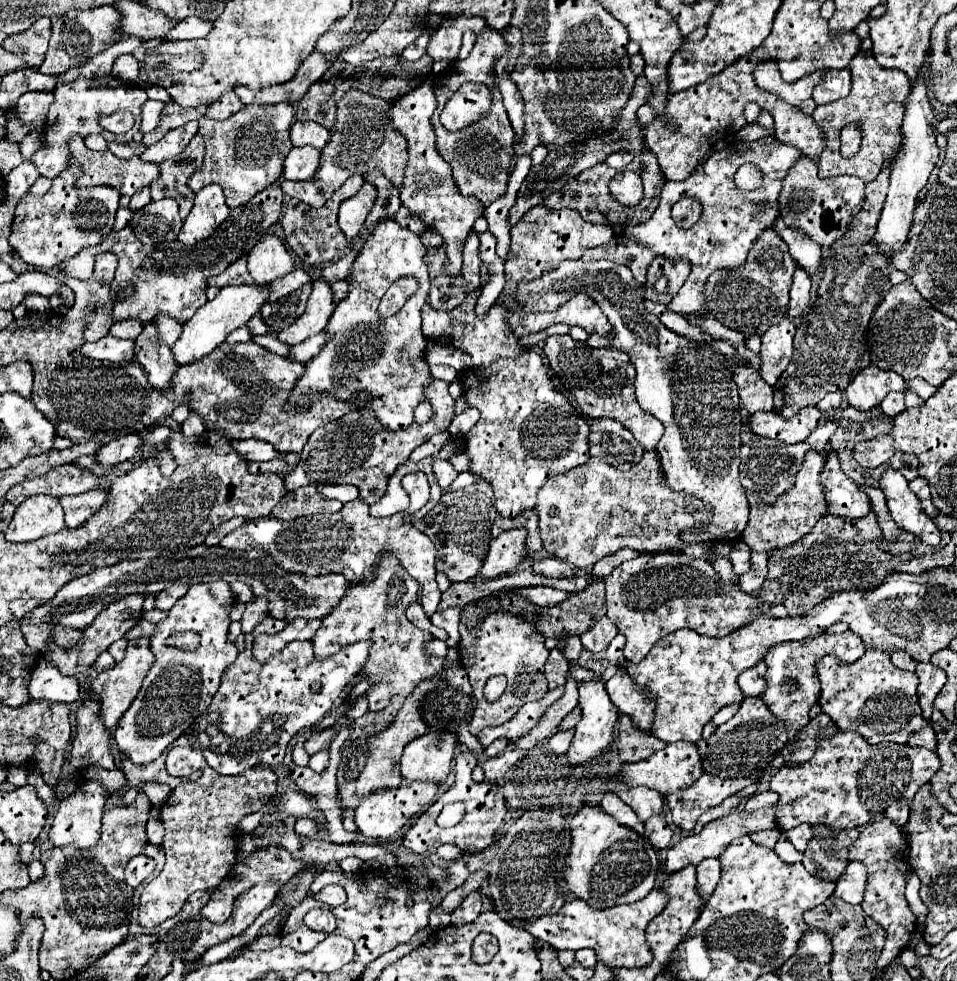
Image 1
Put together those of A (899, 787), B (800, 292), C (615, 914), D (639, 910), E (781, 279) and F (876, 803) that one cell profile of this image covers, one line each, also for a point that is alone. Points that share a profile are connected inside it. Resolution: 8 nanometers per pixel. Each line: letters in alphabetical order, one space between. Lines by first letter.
A F
B
C D
E

